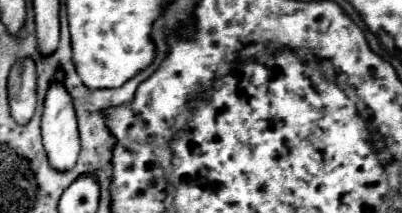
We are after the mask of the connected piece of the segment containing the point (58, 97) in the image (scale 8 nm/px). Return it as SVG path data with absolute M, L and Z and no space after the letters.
M61 67L57 69L57 73L49 85L47 97L45 97L43 119L41 119L41 135L43 135L43 145L45 145L45 151L49 155L51 167L55 167L59 171L71 169L77 161L79 151L81 151L81 143L79 143L79 131L77 131L75 105L73 105L69 91L65 89L65 71Z

